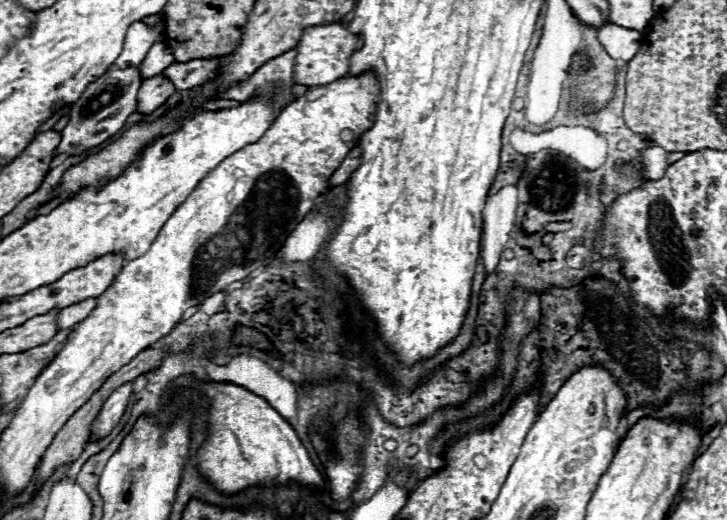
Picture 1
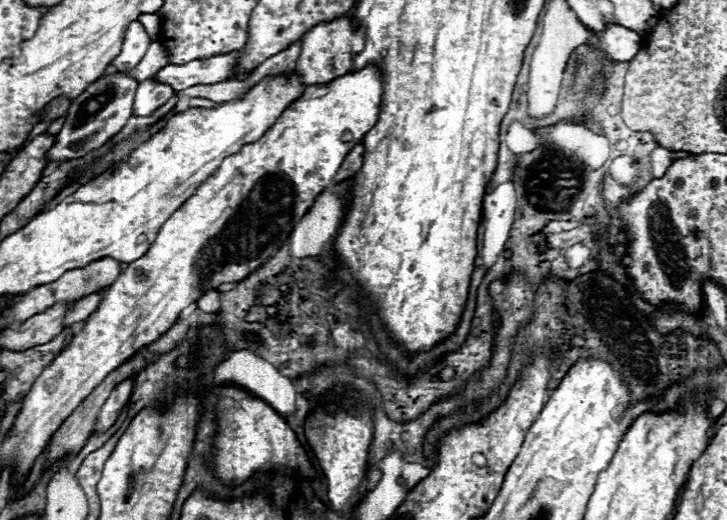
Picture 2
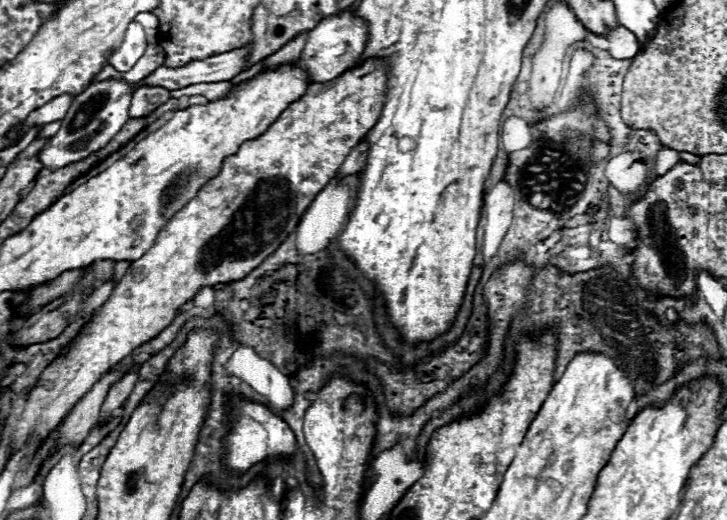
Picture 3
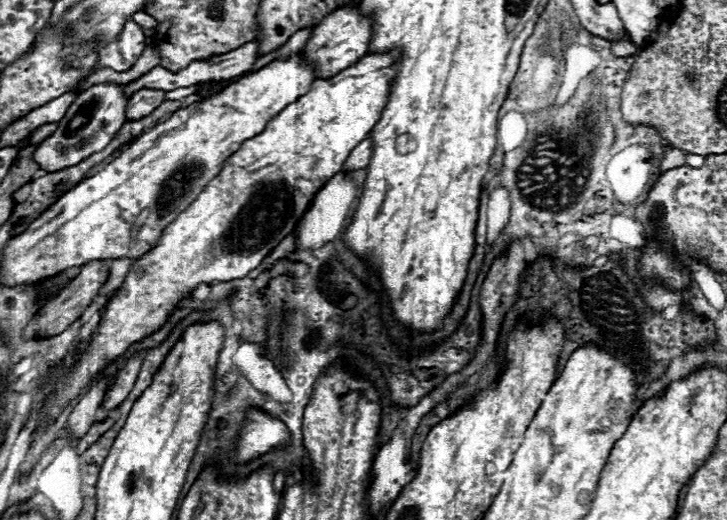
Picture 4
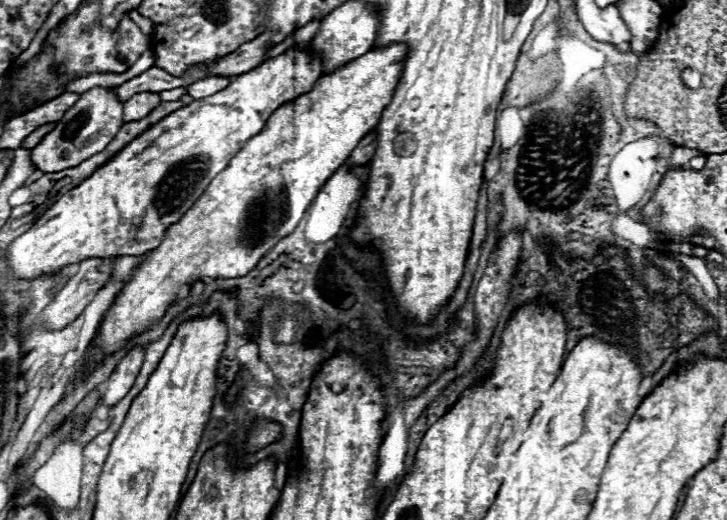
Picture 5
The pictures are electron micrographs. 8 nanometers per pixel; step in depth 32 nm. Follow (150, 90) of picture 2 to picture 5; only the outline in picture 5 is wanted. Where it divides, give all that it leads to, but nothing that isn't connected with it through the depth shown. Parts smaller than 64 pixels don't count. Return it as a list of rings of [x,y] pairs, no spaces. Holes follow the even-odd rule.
[[[138,92],[138,94],[134,94],[126,102],[126,112],[124,112],[126,122],[134,122],[134,120],[148,116],[160,102],[162,102],[160,92]]]

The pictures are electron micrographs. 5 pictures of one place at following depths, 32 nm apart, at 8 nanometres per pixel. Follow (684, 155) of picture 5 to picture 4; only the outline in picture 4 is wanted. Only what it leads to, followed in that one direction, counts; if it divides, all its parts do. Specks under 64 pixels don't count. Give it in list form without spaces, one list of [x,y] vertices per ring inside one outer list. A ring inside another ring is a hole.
[[[668,150],[664,156],[662,156],[662,162],[660,162],[660,172],[666,172],[678,164],[684,164],[684,154],[688,152],[682,152],[682,150]]]

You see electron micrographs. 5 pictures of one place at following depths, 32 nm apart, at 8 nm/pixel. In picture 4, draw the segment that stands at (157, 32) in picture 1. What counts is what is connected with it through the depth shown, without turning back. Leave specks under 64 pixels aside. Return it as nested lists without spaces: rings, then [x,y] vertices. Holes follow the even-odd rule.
[[[126,22],[122,38],[112,42],[108,48],[100,50],[100,68],[114,68],[116,72],[126,72],[142,56],[148,42],[142,28],[136,22]]]

